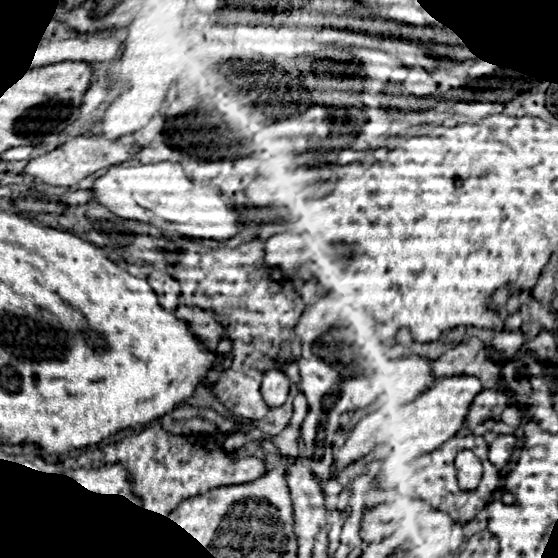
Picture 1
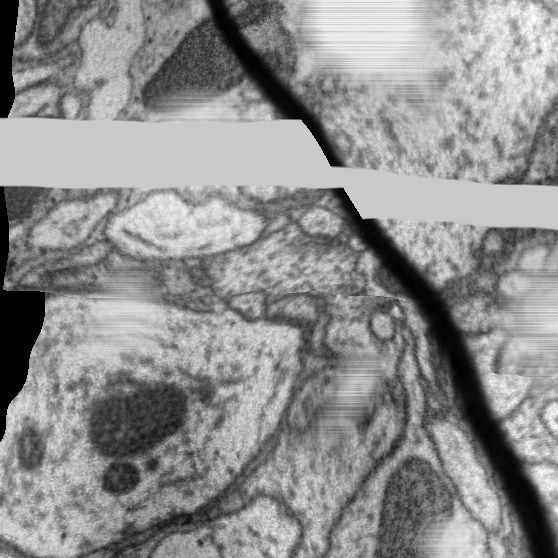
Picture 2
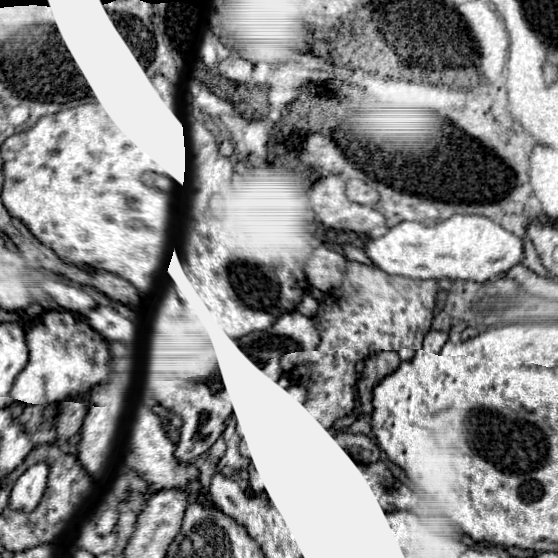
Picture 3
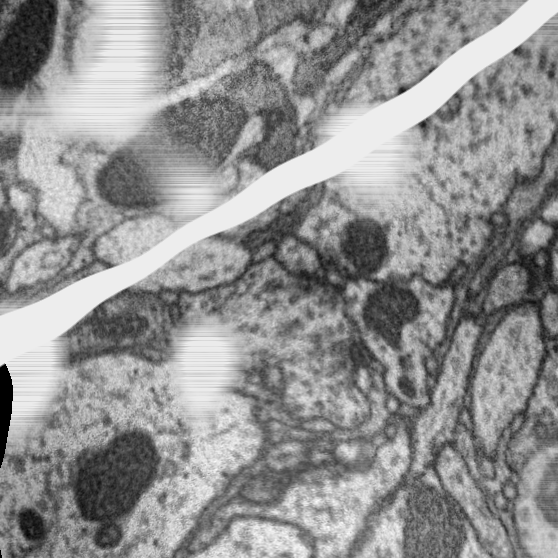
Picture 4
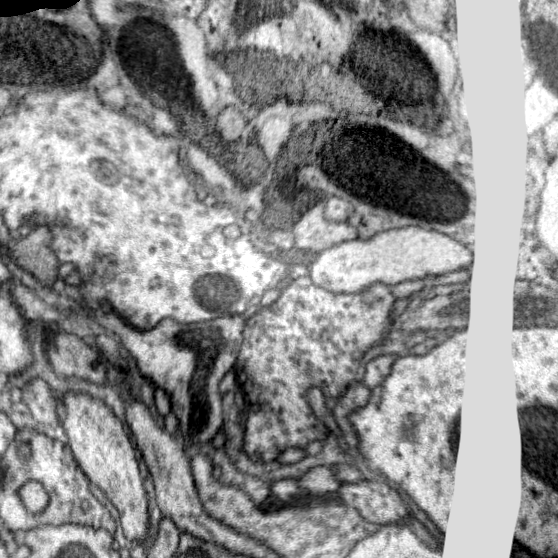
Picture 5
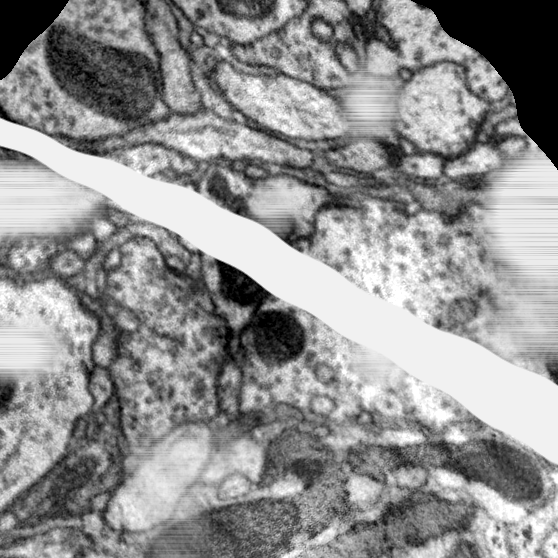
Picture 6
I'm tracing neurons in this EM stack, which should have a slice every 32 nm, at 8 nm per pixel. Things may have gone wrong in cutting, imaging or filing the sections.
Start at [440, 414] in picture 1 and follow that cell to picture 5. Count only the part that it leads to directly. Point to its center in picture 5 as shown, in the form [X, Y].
[98, 445]

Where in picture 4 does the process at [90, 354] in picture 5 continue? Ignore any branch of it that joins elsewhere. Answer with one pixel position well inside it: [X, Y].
[509, 285]

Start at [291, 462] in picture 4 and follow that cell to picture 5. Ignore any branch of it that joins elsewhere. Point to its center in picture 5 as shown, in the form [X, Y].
[347, 474]

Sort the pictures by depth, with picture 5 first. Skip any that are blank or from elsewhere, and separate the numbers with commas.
5, 6, 4, 3, 2, 1

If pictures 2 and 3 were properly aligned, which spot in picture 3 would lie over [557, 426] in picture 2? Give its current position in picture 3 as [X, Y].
[28, 500]

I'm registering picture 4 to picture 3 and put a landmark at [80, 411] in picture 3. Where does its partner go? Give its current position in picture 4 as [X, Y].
[548, 312]

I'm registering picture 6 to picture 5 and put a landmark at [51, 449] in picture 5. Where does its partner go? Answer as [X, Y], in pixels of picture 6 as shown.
[330, 76]

